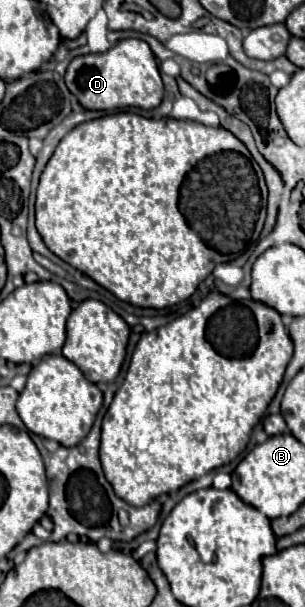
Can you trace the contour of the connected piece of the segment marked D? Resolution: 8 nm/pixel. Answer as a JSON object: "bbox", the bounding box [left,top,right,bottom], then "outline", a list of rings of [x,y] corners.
{"bbox":[66,38,164,110],"outline":[[[126,38],[100,54],[76,56],[66,70],[66,86],[86,110],[116,110],[126,106],[156,108],[164,96],[156,56],[144,40]]]}

